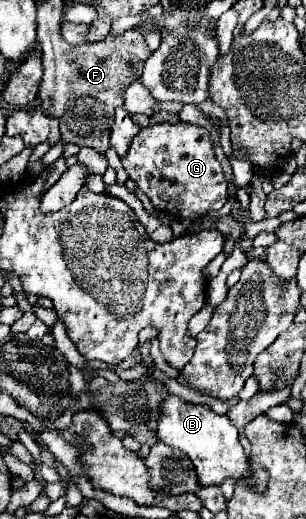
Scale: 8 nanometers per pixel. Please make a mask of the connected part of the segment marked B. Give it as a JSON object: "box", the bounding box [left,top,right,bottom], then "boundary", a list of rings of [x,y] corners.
{"box":[157,386,251,486],"boundary":[[[163,386],[163,390],[165,398],[161,400],[161,412],[157,416],[157,438],[191,458],[201,486],[221,484],[229,476],[241,480],[251,472],[239,442],[239,430],[233,426],[233,422],[229,422],[227,416],[215,414],[207,404],[195,404],[177,394],[171,394],[167,386]]]}

